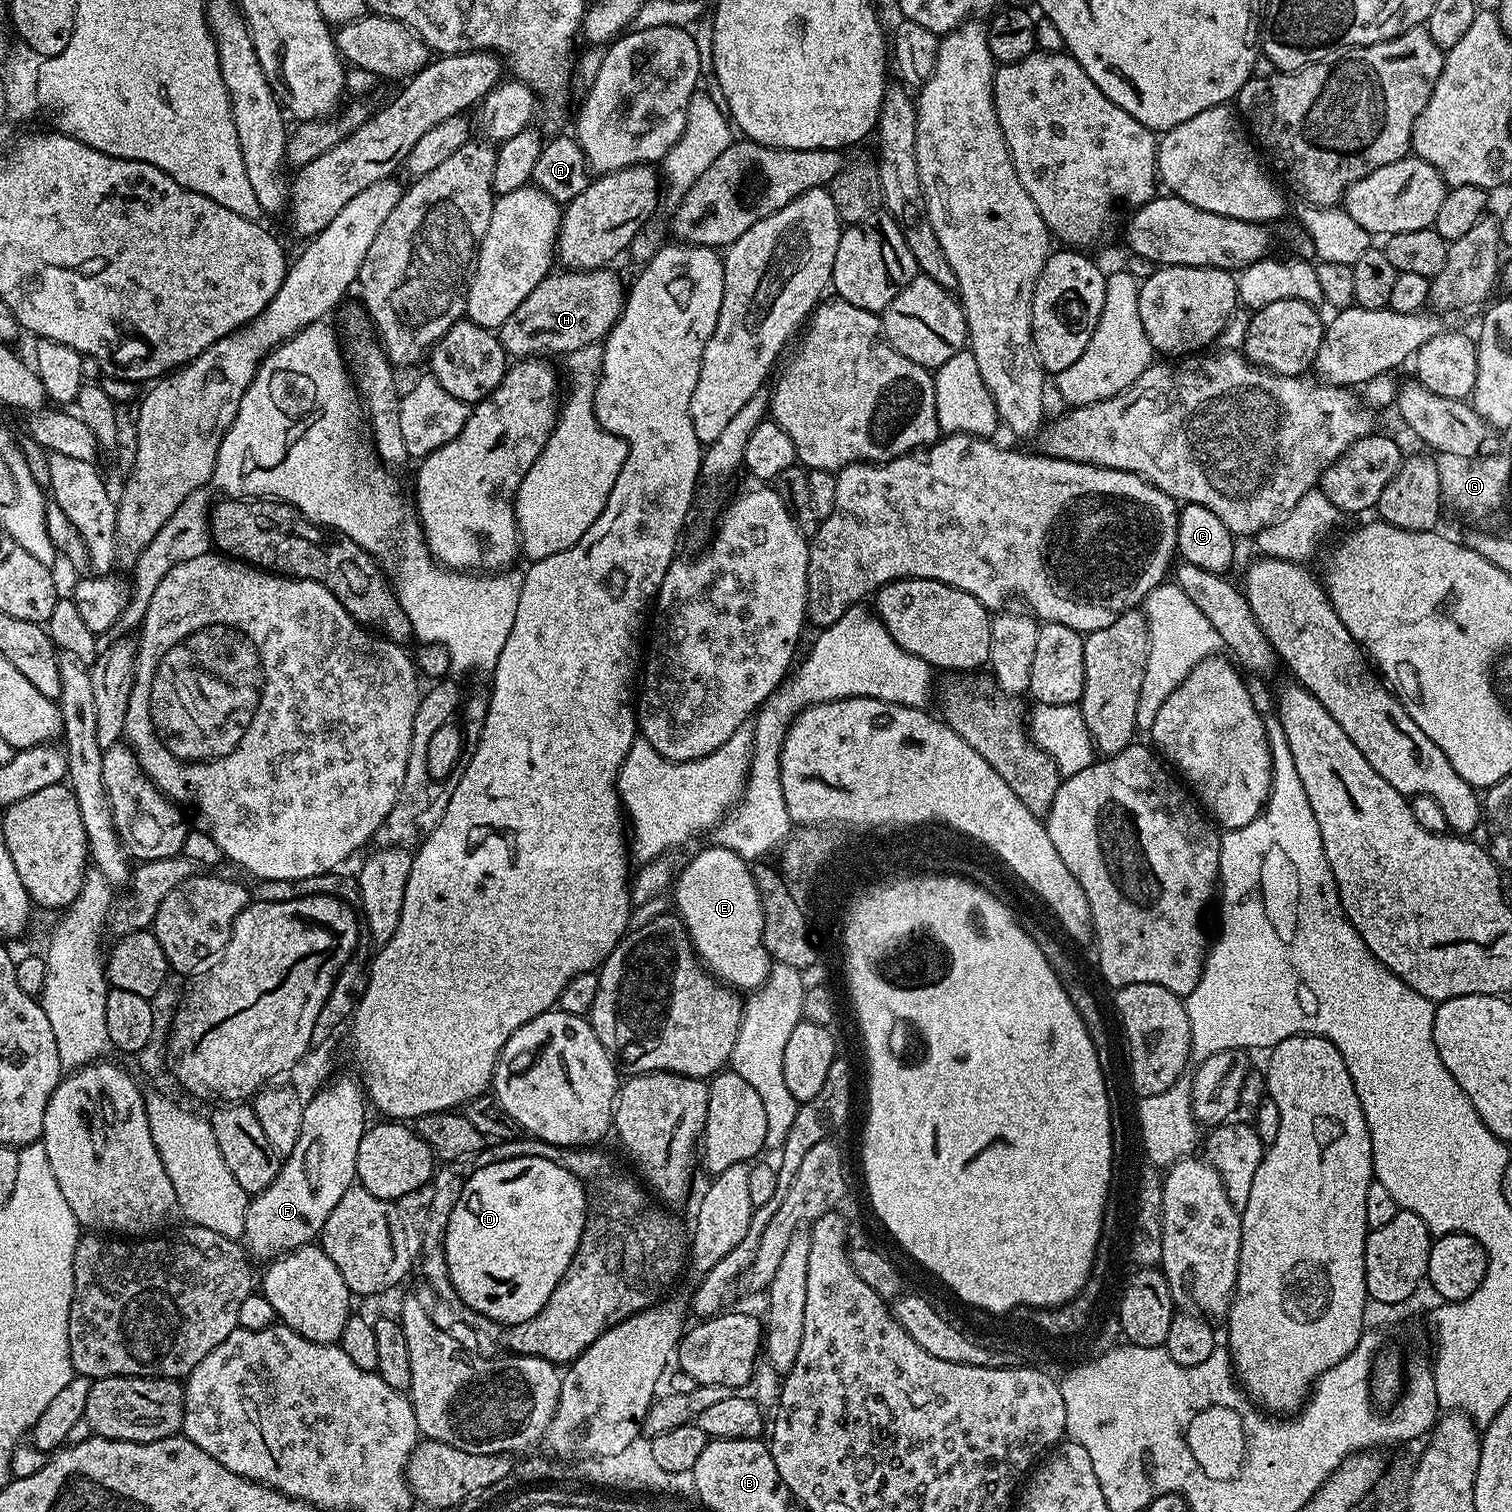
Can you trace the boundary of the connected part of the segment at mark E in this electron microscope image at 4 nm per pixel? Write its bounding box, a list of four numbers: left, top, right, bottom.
[674,846,773,990]

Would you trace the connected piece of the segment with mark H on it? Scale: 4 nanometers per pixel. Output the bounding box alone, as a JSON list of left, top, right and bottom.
[498,266,626,358]

